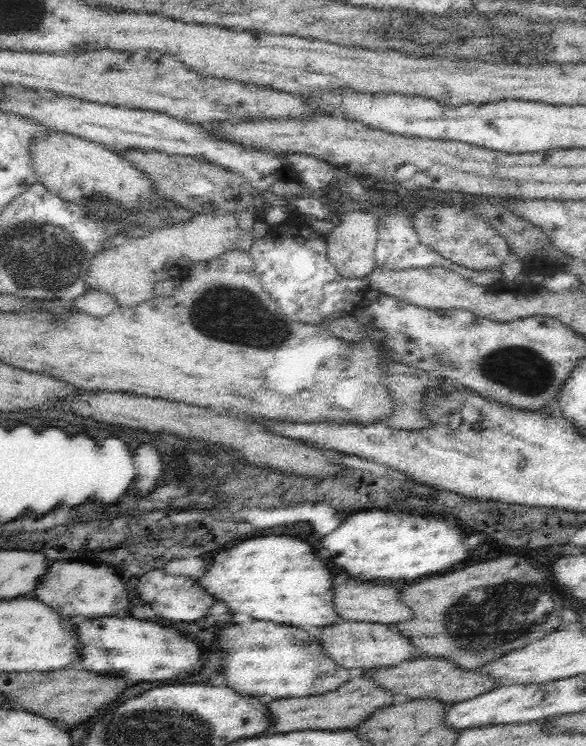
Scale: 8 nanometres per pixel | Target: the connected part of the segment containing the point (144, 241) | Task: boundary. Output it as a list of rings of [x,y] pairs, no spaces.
[[[232,213],[197,215],[192,221],[169,224],[161,229],[155,229],[149,236],[138,238],[123,238],[119,241],[122,246],[108,245],[106,250],[98,252],[89,260],[88,273],[85,278],[85,290],[99,290],[114,297],[115,304],[122,308],[134,308],[144,301],[150,300],[153,287],[158,281],[176,277],[182,269],[196,263],[209,261],[230,249],[250,250],[253,245],[251,232],[240,232],[236,223],[236,216]]]

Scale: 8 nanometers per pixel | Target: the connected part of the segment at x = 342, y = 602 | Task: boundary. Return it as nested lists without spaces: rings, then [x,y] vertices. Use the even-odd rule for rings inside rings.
[[[336,574],[332,582],[332,600],[334,600],[334,612],[342,620],[354,620],[354,622],[372,622],[372,624],[394,624],[410,618],[410,610],[402,604],[396,604],[396,590],[388,586],[370,586],[360,584],[358,580],[348,578],[346,574]]]

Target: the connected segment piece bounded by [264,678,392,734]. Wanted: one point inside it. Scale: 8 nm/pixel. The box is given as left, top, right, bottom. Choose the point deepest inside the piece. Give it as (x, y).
(346, 706)

